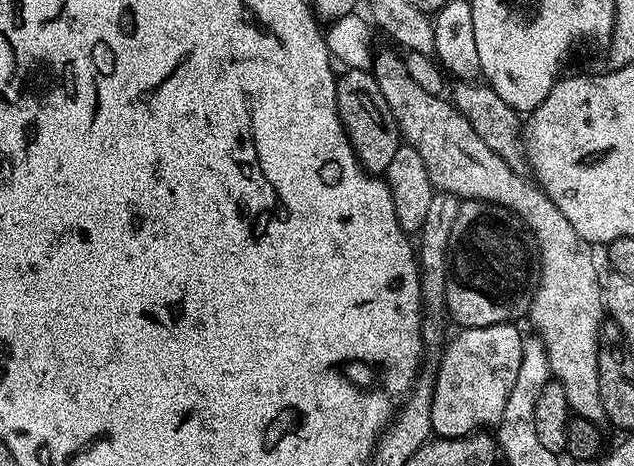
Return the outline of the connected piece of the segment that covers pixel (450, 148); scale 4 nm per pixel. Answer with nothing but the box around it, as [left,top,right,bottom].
[371,51,607,425]

